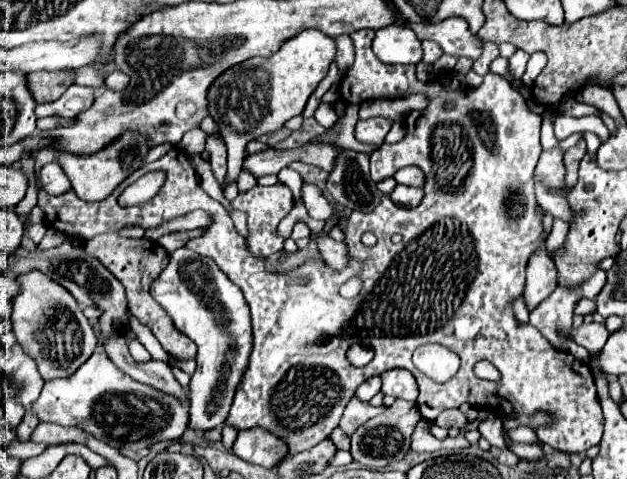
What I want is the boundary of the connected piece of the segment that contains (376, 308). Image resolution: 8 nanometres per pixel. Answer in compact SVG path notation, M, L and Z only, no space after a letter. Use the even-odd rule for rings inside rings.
M368 29L352 33L356 59L340 83L340 97L352 105L370 99L410 97L412 93L424 93L428 97L430 103L426 111L420 113L420 117L416 111L408 113L406 135L402 141L394 145L382 143L378 149L370 153L370 171L372 171L370 177L375 183L392 177L398 169L406 165L416 165L426 173L426 185L424 185L426 195L420 207L412 209L396 207L388 195L382 195L374 211L370 213L352 211L348 227L344 231L346 245L352 255L350 259L352 267L344 271L334 271L328 265L308 261L290 273L268 273L260 257L248 255L246 243L242 235L238 235L238 231L234 229L228 211L218 201L206 195L206 191L198 183L198 175L188 155L180 149L172 149L158 161L140 167L124 183L120 183L120 187L116 187L116 191L112 191L108 199L96 203L82 201L72 189L68 189L64 195L48 195L48 191L40 189L38 207L44 211L44 223L64 233L66 237L88 241L100 233L118 233L124 227L156 229L162 223L186 215L192 209L206 211L208 217L212 219L210 225L204 229L200 237L190 239L184 247L214 259L216 265L228 275L228 279L242 289L244 299L252 313L252 329L254 329L254 349L250 355L250 365L236 389L232 413L228 415L226 425L238 431L252 427L272 431L288 445L288 455L284 459L290 459L292 455L306 451L308 447L314 447L320 441L328 439L330 433L338 427L344 407L354 397L358 385L394 367L404 367L416 377L420 387L416 403L422 417L428 421L434 421L446 409L460 407L464 401L472 403L474 407L490 407L492 395L498 393L500 397L510 399L514 413L534 413L538 409L544 409L556 417L556 421L550 427L536 429L540 443L550 445L564 453L582 453L588 447L598 445L604 431L604 415L596 395L592 371L584 361L578 361L574 359L574 355L552 347L535 327L518 323L510 307L510 301L514 297L520 297L524 291L526 263L530 253L538 247L542 233L542 217L540 213L536 213L534 181L532 181L534 167L542 153L540 147L542 117L528 109L522 95L514 91L502 75L488 71L484 75L482 85L472 89L452 89L450 73L442 73L436 81L418 81L416 65L386 65L378 61L378 57L370 49L372 39L374 31ZM448 99L456 103L452 111L444 111L442 107L442 103ZM154 169L164 169L168 173L160 193L148 203L136 207L120 207L116 201L118 195L130 183L140 179L146 171ZM456 179L460 179L462 183L456 185ZM366 231L372 231L378 237L378 243L374 247L366 247L360 241ZM394 233L400 233L404 237L402 243L390 241ZM290 277L306 277L306 283L304 285L288 283ZM350 277L362 279L362 291L354 299L344 299L340 295L340 287ZM352 343L368 345L374 351L374 359L364 367L354 367L346 357L346 351L350 349ZM424 343L440 343L460 355L462 365L448 383L434 383L430 381L430 377L422 375L414 367L412 353L418 345ZM478 359L488 359L494 367L498 367L502 373L500 381L488 381L476 377L472 367Z

